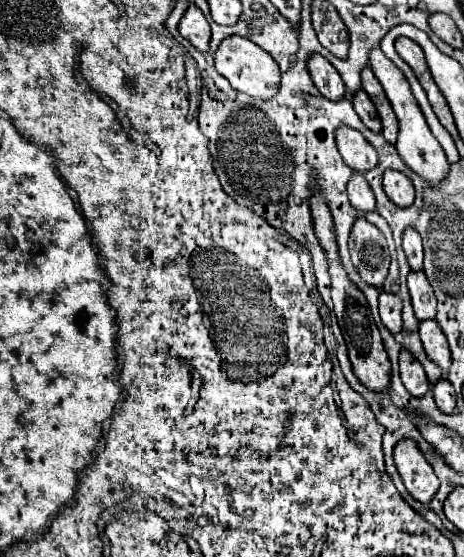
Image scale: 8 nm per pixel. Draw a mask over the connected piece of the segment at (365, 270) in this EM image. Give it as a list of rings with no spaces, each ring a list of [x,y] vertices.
[[[358,218],[350,232],[350,258],[356,266],[360,278],[372,286],[380,288],[386,280],[388,266],[390,266],[390,254],[384,236],[376,226],[366,222],[364,218]]]

